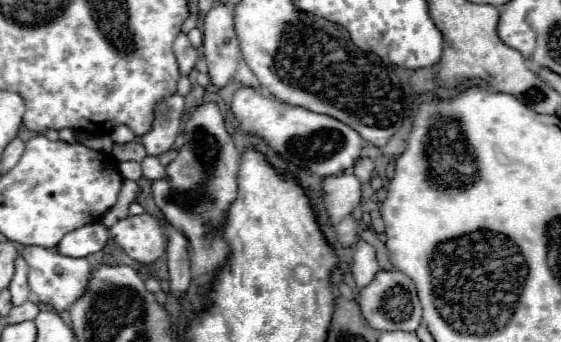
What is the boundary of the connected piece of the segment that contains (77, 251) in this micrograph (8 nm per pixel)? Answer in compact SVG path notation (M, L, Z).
M88 223L64 235L62 241L56 245L56 251L68 257L86 257L98 253L106 245L106 241L108 229L104 229L100 223Z

